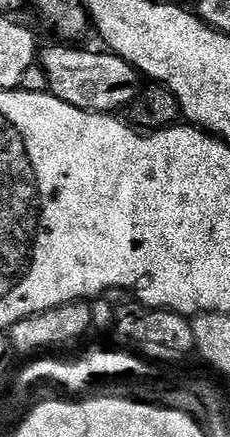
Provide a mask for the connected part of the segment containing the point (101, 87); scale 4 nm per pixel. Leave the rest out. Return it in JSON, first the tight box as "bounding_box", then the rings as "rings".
{"bounding_box":[39,44,143,114],"rings":[[[53,44],[40,51],[39,64],[47,76],[49,85],[48,93],[54,94],[59,100],[71,104],[80,110],[96,112],[98,114],[113,114],[114,112],[124,111],[143,89],[142,75],[138,74],[137,69],[127,60],[123,60],[119,55],[112,52],[105,54],[92,54],[89,50],[77,50],[81,48],[70,48],[65,44]]]}

